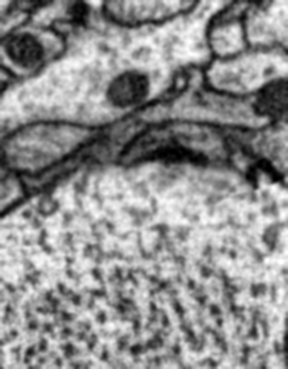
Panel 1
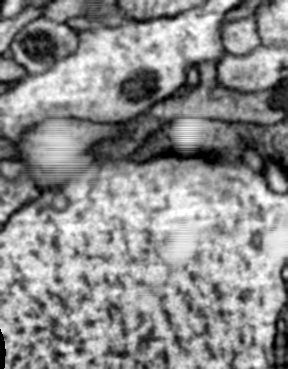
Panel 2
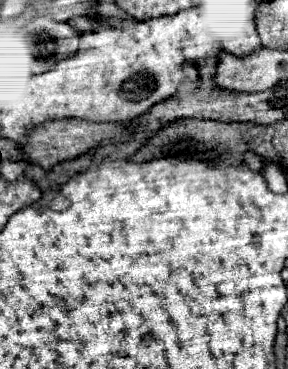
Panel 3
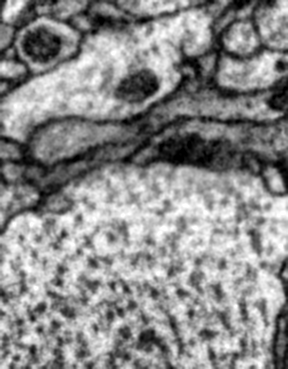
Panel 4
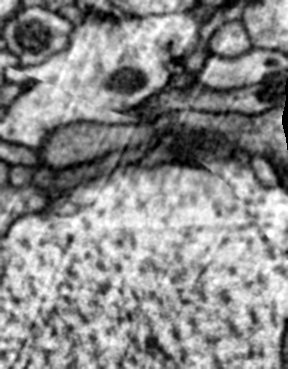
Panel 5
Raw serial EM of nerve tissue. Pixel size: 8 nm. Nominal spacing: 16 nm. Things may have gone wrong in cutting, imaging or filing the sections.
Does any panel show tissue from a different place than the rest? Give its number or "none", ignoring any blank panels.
none

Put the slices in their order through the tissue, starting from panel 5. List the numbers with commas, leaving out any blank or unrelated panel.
5, 4, 3, 2, 1

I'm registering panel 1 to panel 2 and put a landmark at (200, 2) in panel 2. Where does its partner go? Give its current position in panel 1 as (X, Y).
(187, 6)

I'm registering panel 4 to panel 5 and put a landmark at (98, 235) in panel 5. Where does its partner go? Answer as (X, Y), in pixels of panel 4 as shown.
(90, 231)

